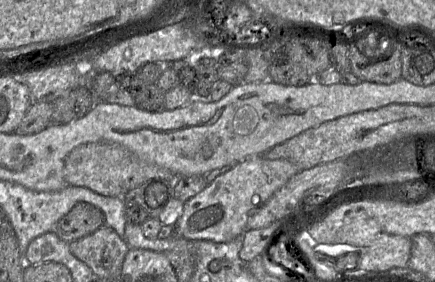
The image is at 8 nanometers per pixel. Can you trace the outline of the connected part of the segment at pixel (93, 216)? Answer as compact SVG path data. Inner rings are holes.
M79 202L55 224L51 232L70 243L103 226L104 219L99 208L88 202Z

